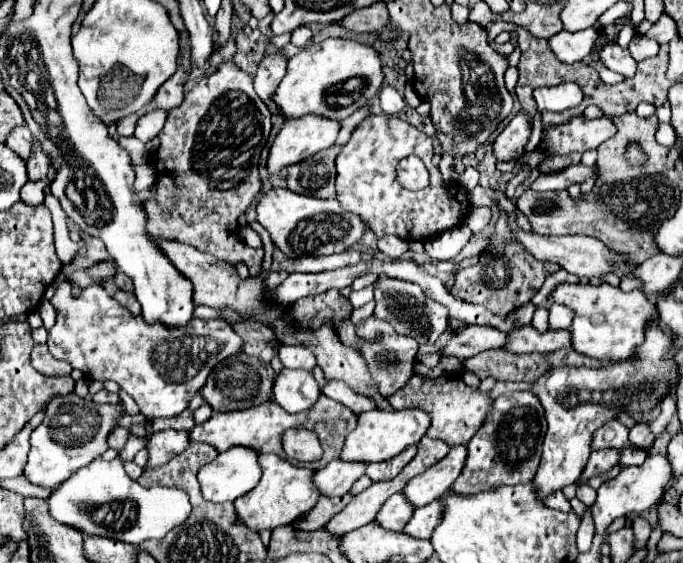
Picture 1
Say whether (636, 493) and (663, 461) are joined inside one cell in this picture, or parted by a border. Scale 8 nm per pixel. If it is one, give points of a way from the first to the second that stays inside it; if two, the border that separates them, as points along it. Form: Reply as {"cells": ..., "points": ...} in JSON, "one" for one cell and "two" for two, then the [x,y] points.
{"cells":"one","points":[[651,477]]}

